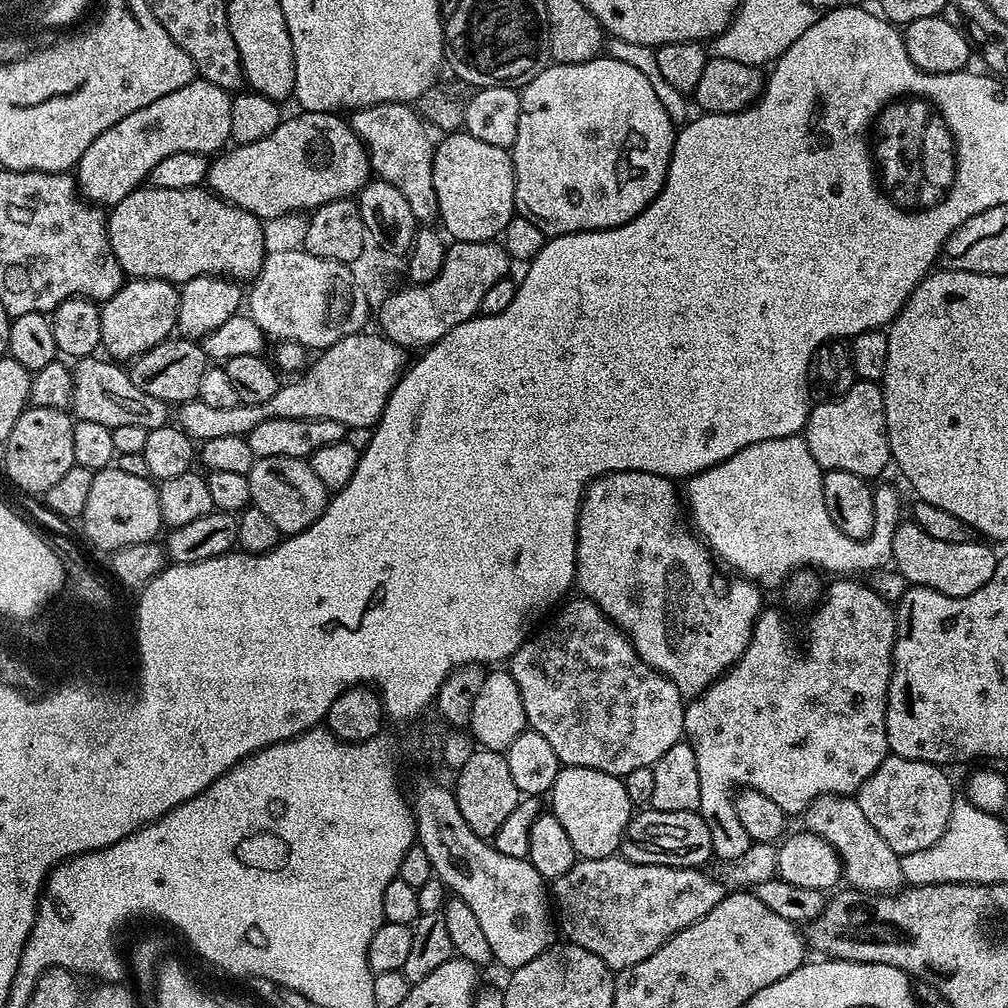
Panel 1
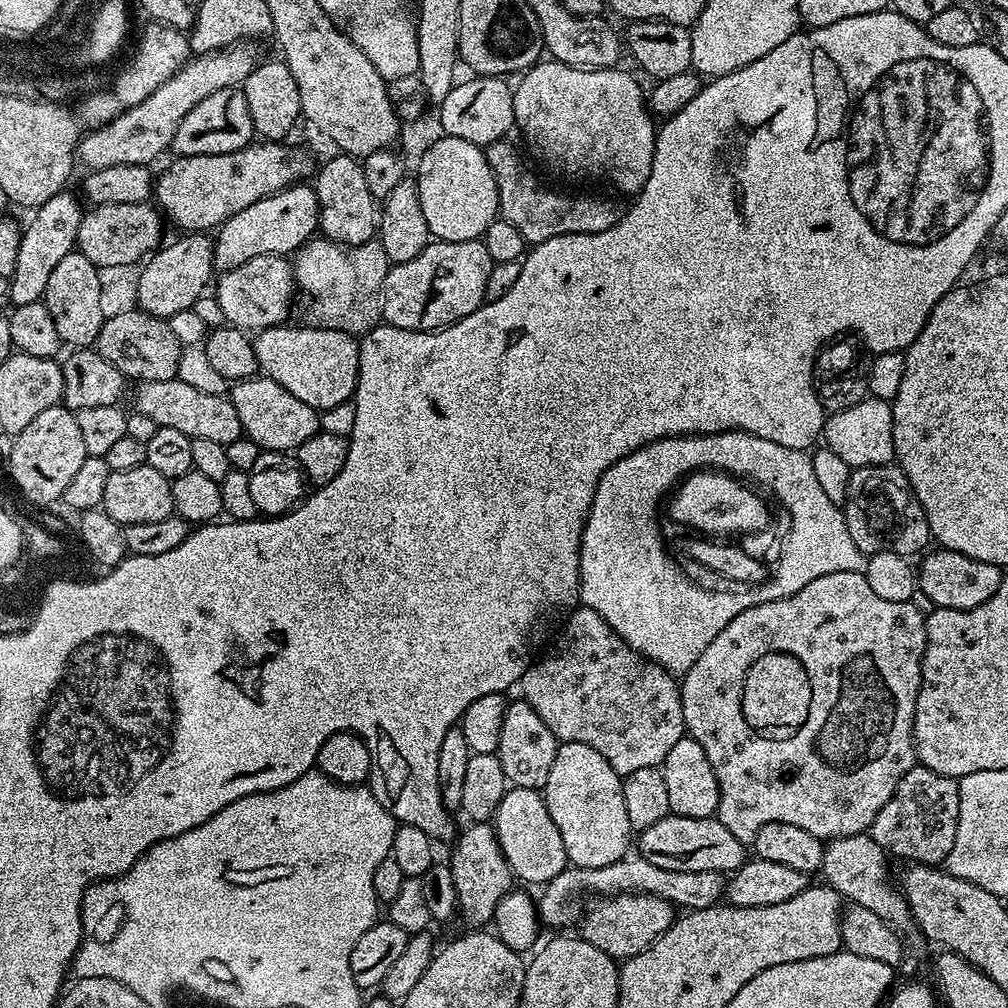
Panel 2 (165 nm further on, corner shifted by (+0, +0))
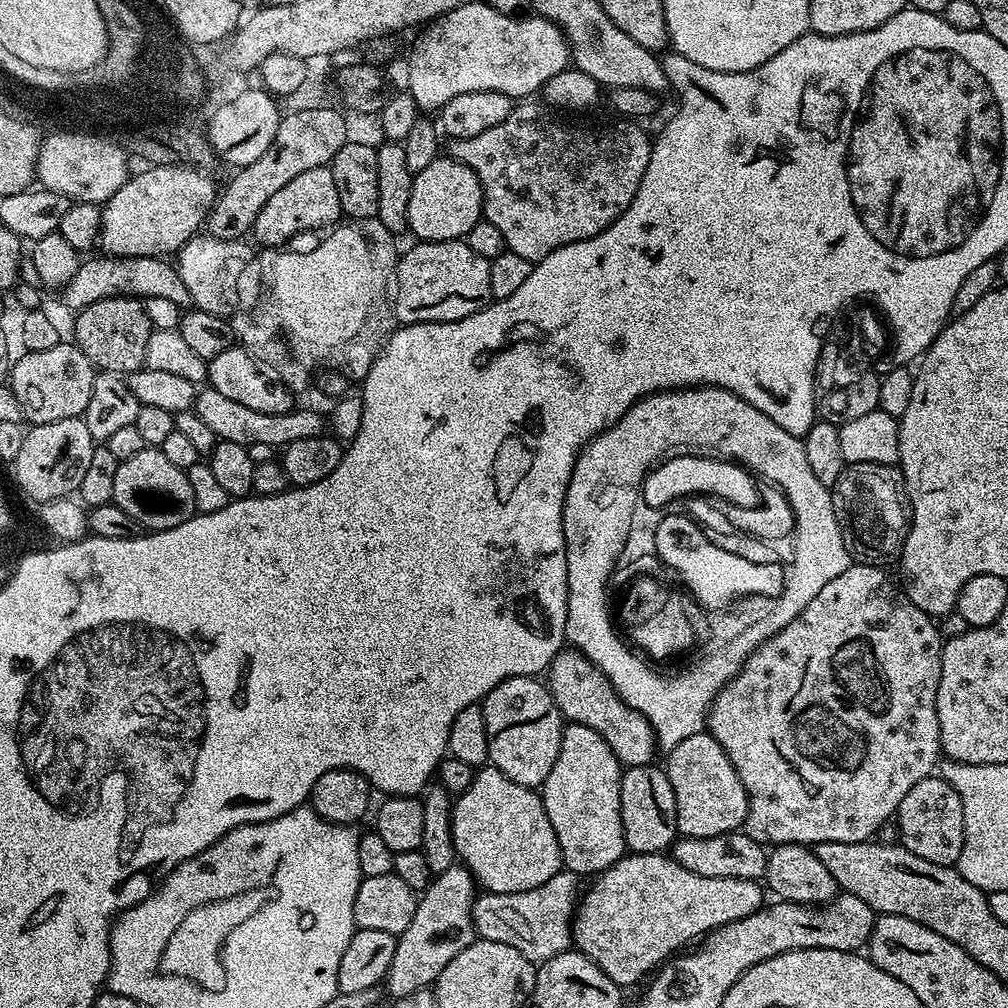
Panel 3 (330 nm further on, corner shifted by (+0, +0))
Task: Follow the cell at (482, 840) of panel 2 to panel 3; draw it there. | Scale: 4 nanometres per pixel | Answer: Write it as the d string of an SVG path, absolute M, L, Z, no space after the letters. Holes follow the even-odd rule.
M457 862L449 866L446 870L435 873L433 875L428 888L425 892L419 893L416 901L416 909L414 910L414 918L410 918L410 926L406 926L406 930L402 930L396 937L396 949L394 950L394 962L390 962L390 970L386 977L386 992L388 988L389 997L399 998L406 994L414 994L415 992L423 992L429 986L435 985L438 974L442 974L442 970L446 970L446 965L451 962L458 954L462 954L462 950L466 950L466 946L470 946L476 936L476 928L472 924L472 904L476 901L478 895L478 882L472 877L472 872L464 867L463 863Z

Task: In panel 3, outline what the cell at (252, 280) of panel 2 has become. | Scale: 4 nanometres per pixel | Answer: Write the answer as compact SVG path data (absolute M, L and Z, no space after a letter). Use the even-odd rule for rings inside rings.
M197 234L180 249L178 259L177 274L192 295L193 305L202 312L228 314L237 307L236 295L244 288L244 264L253 263L254 252L240 240L218 240L211 234Z

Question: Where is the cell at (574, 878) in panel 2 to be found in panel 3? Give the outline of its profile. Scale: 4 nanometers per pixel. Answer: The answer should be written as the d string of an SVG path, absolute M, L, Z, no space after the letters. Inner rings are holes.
M562 870L554 874L554 878L542 882L542 886L534 886L534 890L477 895L472 904L476 936L490 942L506 942L506 946L514 946L518 954L533 962L543 962L569 951L573 947L572 918L576 915L578 893L581 891L579 883L581 881L575 872Z

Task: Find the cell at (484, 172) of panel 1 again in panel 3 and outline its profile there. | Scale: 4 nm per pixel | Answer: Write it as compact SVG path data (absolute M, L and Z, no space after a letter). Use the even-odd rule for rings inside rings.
M437 158L426 170L415 173L410 190L408 228L417 241L459 240L467 237L470 226L481 220L484 191L476 172L451 158Z

